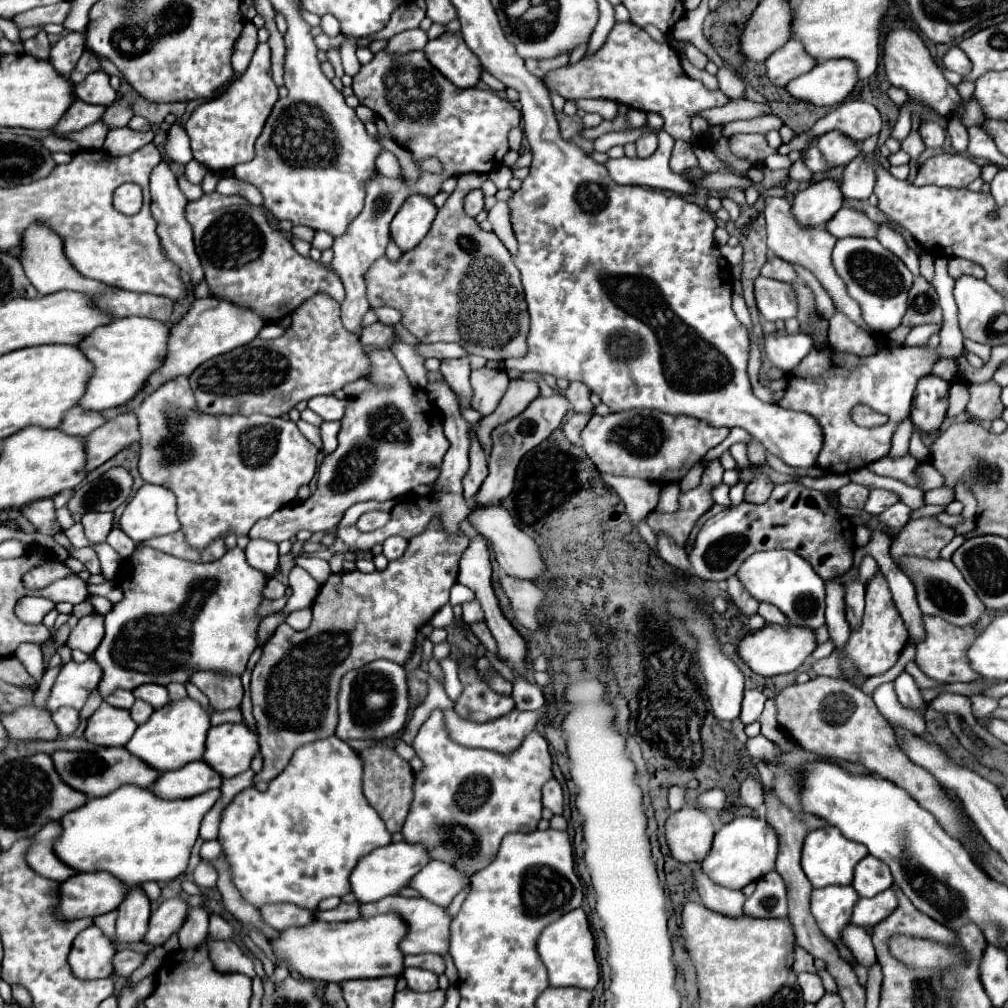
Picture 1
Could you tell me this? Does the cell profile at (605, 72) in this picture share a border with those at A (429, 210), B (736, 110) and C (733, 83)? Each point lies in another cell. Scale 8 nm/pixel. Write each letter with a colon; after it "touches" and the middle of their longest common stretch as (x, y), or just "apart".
A: apart
B: touches (713, 107)
C: touches (724, 94)

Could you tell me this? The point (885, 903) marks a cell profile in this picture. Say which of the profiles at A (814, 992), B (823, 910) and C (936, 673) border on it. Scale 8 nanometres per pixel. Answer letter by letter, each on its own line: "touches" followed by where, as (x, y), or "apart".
A: apart
B: touches (853, 909)
C: apart

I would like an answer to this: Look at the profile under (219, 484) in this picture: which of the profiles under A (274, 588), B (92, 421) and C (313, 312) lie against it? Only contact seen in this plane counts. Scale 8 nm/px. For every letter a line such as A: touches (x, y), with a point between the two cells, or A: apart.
A: apart
B: apart
C: touches (224, 414)

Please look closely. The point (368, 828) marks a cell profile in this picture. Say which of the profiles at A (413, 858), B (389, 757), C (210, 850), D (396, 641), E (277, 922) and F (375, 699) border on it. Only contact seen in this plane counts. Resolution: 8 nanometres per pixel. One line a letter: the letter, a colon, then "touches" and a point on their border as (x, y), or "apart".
A: touches (362, 858)
B: touches (367, 799)
C: touches (220, 845)
D: touches (298, 748)
E: touches (288, 903)
F: touches (340, 738)

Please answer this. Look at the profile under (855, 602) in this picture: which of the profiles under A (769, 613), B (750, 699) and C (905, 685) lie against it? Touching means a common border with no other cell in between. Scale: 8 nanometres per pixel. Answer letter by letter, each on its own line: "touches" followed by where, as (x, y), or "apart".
A: apart
B: apart
C: apart

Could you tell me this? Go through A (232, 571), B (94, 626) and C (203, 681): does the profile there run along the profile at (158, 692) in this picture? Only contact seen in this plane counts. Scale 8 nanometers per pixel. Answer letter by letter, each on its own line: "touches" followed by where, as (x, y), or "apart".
A: touches (148, 683)
B: apart
C: apart

